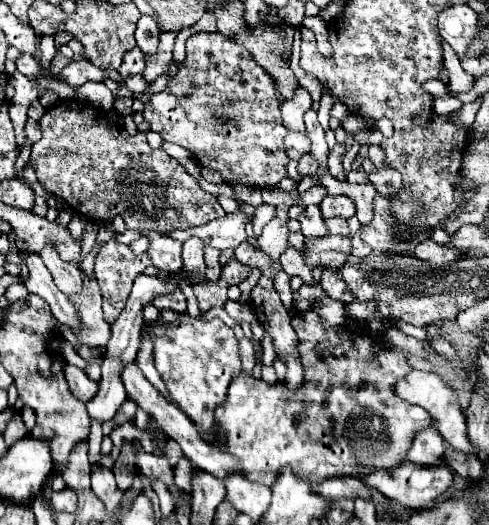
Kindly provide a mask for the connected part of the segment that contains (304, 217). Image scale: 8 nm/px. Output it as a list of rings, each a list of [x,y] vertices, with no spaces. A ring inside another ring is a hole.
[[[308,206],[308,210],[298,216],[298,220],[300,220],[300,224],[302,224],[302,234],[304,234],[306,238],[326,236],[326,234],[328,234],[324,216],[322,216],[322,212],[320,212],[318,206]]]

